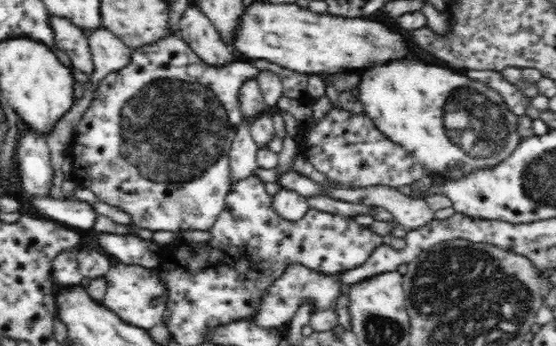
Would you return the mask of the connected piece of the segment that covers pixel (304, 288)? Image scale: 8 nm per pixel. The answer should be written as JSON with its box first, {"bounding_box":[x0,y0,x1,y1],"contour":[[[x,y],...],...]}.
{"bounding_box":[252,261,345,328],"contour":[[[287,261],[280,278],[269,290],[260,313],[252,320],[261,325],[283,325],[283,328],[287,328],[289,320],[299,310],[299,306],[303,306],[303,304],[311,302],[311,314],[329,310],[341,292],[341,288],[343,288],[343,274],[345,271],[326,273],[299,261]]]}

